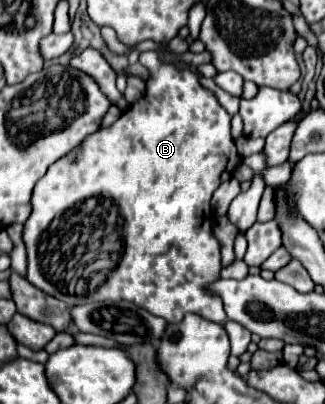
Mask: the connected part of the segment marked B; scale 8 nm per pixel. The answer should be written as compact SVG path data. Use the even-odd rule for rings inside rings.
M142 52L140 54L140 64L148 68L148 80L146 80L146 94L134 102L110 128L98 130L92 136L88 136L80 150L68 154L66 158L54 162L48 172L36 182L34 194L32 194L32 214L24 224L22 240L28 252L28 272L26 278L30 284L40 288L42 292L62 300L68 306L76 304L86 304L86 302L96 302L96 300L128 300L134 302L136 306L148 310L154 316L164 318L168 324L174 324L182 320L188 312L194 312L206 320L214 320L222 324L226 320L226 314L222 312L222 302L216 296L210 296L204 286L216 282L220 278L220 244L214 238L212 226L212 194L216 188L229 180L233 176L234 170L240 164L240 156L236 150L236 144L230 136L230 114L214 100L212 92L206 92L206 88L200 86L200 76L188 66L164 66L156 52Z

